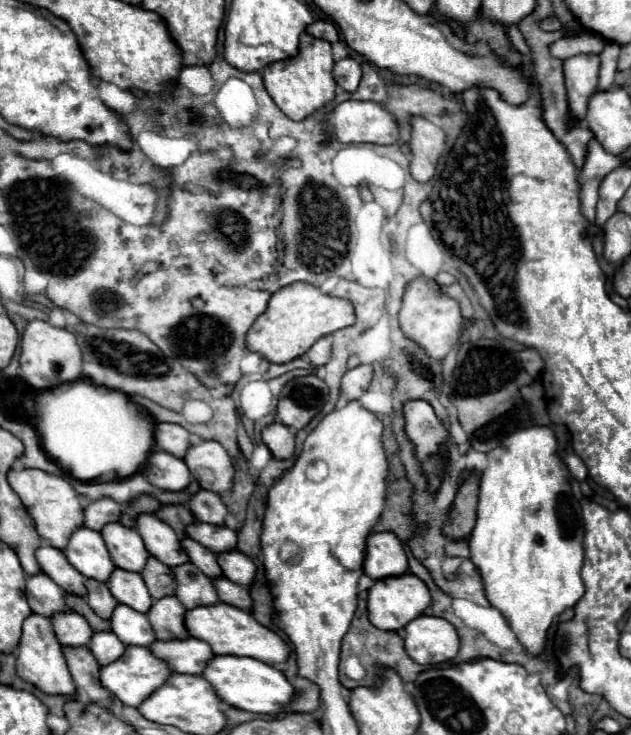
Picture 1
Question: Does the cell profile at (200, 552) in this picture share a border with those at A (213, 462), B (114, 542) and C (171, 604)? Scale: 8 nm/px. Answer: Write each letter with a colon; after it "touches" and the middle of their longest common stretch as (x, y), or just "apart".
A: apart
B: apart
C: apart

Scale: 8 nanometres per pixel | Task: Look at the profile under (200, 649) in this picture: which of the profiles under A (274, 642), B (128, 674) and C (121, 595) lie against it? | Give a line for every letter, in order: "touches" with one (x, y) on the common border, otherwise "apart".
A: touches (204, 641)
B: touches (159, 658)
C: apart

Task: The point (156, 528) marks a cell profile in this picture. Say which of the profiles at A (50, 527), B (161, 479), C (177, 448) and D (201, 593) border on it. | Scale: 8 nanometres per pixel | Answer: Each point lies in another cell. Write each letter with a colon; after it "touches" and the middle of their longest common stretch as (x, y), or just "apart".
A: apart
B: apart
C: apart
D: touches (180, 564)

